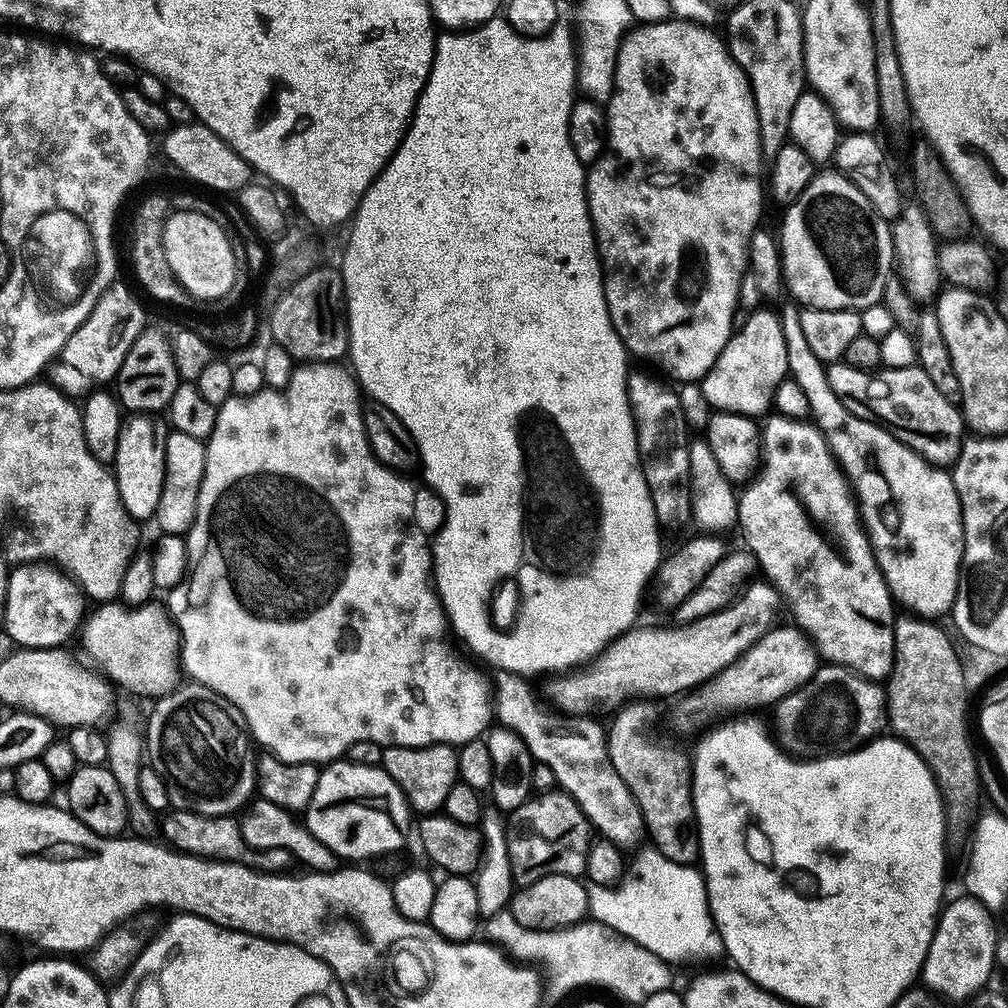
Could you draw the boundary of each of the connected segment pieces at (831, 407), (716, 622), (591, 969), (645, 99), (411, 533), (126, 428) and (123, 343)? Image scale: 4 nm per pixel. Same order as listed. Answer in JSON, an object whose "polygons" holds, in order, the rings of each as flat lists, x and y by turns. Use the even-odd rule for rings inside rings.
{"polygons":[[[788,302,784,309,779,309,778,316,782,326,782,334,786,338,786,362,788,376,802,388,809,402,809,413,824,441,832,452,844,473,844,479,850,485,862,527,868,533,868,542,872,545,872,553,876,555,876,565,884,576,893,601,905,608,905,613,916,618,947,617,952,610,952,603,960,581,960,561,964,558,964,519,958,502,956,487,951,475,945,469,937,468,923,460,910,446,898,442,894,434,882,430,874,422,866,422,858,418,858,414,850,414,846,406,830,390,828,373,824,361,810,350,806,338,802,335,800,308]],[[749,583,748,590,745,593,743,591,732,604,706,618,698,618,688,624,677,623,676,628,633,627,631,630,619,633,599,656,575,670,565,671,552,678,557,678,557,680,552,680,548,684,549,698,557,704,555,707,561,713,569,716,591,717,596,714,592,712,615,713,629,702,640,702,645,698,652,698,648,696,672,696,675,692,684,694,695,689,717,676,726,666,733,664,749,646,759,642,768,633,769,628,777,623,776,611,782,608,782,597,771,584,759,583]],[[503,910,483,921,482,932,513,961,527,962,532,966,541,964,547,995,549,992,552,996,564,996,571,988,580,988,583,984,601,984,634,1006,640,1006,648,996,671,989,674,984,673,969,665,961,604,924,581,922,570,928,539,932,518,926,511,911]],[[669,18,657,24,641,24,633,27,624,36,620,43,620,49,617,52,615,89,606,103,606,147,586,172,588,213,592,219,592,231,596,234,596,251,600,253,600,263,603,265,604,297,606,298,606,306,610,314,610,322,614,326,616,335,620,337,620,341,623,342,624,347,628,349,633,357,641,356,642,359,649,360,652,364,657,364,662,371,669,372,676,379,676,382,699,382,703,380,704,376,714,366,718,354,722,354,726,342,732,336,732,320,738,316,740,284,744,281,746,269,749,267,749,244,753,233,757,231,758,225,756,223,760,220,760,211,764,208,764,202,766,203,765,189,763,187,760,189,760,160,762,160,762,153,759,138,758,110,755,108,755,98,752,97,751,82,748,81,746,73,740,68,735,58,731,56,727,43,723,39,719,40,711,32,712,30,711,27,696,23,693,20]],[[304,362,304,363,301,363,301,364,300,364,300,365,299,365,299,366,296,366,296,367,293,367,293,369,292,369,292,377,291,377,291,378,290,378,290,379,289,379,289,382,288,382,288,384,287,384,287,385,285,385,285,387,284,387,284,388,281,388,281,389,279,389,279,390,277,390,277,389,274,389,274,388,271,388,271,387,265,387,265,388,264,388,264,389,263,389,263,390,261,390,261,391,258,391,258,392,255,392,255,394,254,394,254,395,252,395,252,396,237,396,237,395,235,395,235,394,233,394,233,396,231,396,231,397,230,397,230,398,229,398,229,400,227,400,227,401,226,401,226,402,225,402,225,403,224,403,224,404,221,404,221,405,219,405,219,408,218,408,218,411,217,411,217,413,216,413,216,425,215,425,215,426,214,426,214,430,213,430,213,431,212,431,212,435,211,435,211,436,209,436,209,437,208,437,208,439,207,439,207,441,206,441,206,447,207,447,207,450,208,450,208,453,207,453,207,454,206,454,206,470,205,470,205,471,204,471,204,477,203,477,203,478,202,478,202,486,201,486,201,487,200,487,200,493,199,493,199,494,198,494,198,510,197,510,197,511,196,511,196,517,195,517,195,518,194,518,194,522,193,522,193,523,192,523,192,529,191,529,191,530,189,530,189,532,188,532,188,533,187,533,187,534,186,534,186,543,187,543,187,567,188,567,188,569,187,569,187,573,186,573,186,583,185,583,185,584,184,584,184,585,183,585,183,588,184,588,184,587,185,587,185,588,184,588,184,593,182,593,182,594,181,594,181,596,180,596,180,601,178,601,178,602,177,602,177,604,176,604,176,605,174,605,174,606,173,606,173,605,171,605,171,608,170,608,170,615,171,615,171,617,172,617,172,619,173,619,173,620,175,620,175,622,176,622,176,627,177,627,177,629,178,629,178,631,179,631,179,634,180,634,180,639,181,639,181,641,182,641,182,666,183,666,183,669,184,669,184,670,185,670,185,671,186,671,186,672,187,672,187,675,188,675,188,672,189,672,189,674,190,674,190,675,192,675,192,676,189,676,189,677,191,677,191,679,192,679,192,680,193,680,193,681,195,681,195,683,197,683,197,684,204,684,204,685,206,685,206,686,207,686,207,687,208,687,208,688,209,688,209,689,210,689,210,690,214,690,214,691,215,691,215,692,217,692,217,693,218,693,218,694,222,694,222,698,226,698,226,699,227,699,227,700,229,700,229,701,230,701,230,703,232,703,232,704,233,704,233,705,234,705,234,706,238,706,238,710,239,710,239,711,240,711,240,713,241,713,241,714,242,714,242,718,246,718,246,722,247,722,247,723,248,723,248,730,249,730,249,733,250,733,250,735,251,735,251,737,252,737,252,739,253,739,253,741,255,741,255,743,256,743,256,744,257,744,257,745,260,745,260,744,262,744,262,745,263,745,263,746,264,746,264,747,266,747,266,748,264,748,264,749,266,749,266,750,267,750,267,751,268,751,268,752,269,752,269,753,271,753,271,755,274,755,274,756,276,756,276,757,277,757,277,758,279,758,279,760,284,760,284,761,285,761,285,762,287,762,287,763,288,763,288,764,314,764,314,765,317,765,317,766,320,766,320,765,323,765,323,764,324,764,324,763,325,763,325,762,331,762,331,761,334,761,334,760,338,760,338,759,341,759,341,757,343,757,343,756,344,756,344,755,345,755,345,753,347,753,347,750,348,750,348,748,349,748,349,747,350,747,350,746,353,746,353,745,354,745,354,744,355,744,355,743,356,743,356,742,366,742,366,741,367,741,367,740,369,740,369,741,370,741,370,742,374,742,374,743,378,743,378,744,381,744,381,745,383,745,383,746,406,746,406,747,407,747,407,748,421,748,421,747,422,747,422,746,430,746,430,745,431,745,431,744,451,744,451,745,453,745,453,746,459,746,459,745,461,745,461,744,465,744,465,742,466,742,466,741,467,741,467,740,475,740,475,739,477,739,477,738,480,738,480,737,483,737,483,736,484,736,484,735,485,735,485,733,487,733,487,732,488,732,488,731,489,731,489,728,490,728,490,725,491,725,491,724,492,724,492,723,493,723,493,720,494,720,494,692,493,692,493,689,492,689,492,688,491,688,491,687,490,687,490,680,489,680,489,677,488,677,488,680,487,680,487,678,486,678,486,677,484,677,484,676,483,676,483,674,482,674,482,673,480,673,480,672,479,672,479,670,478,670,478,669,476,669,476,668,475,668,475,666,474,666,474,665,472,665,472,664,467,664,467,662,466,662,466,661,464,661,464,660,463,660,463,658,462,658,462,657,460,657,460,656,459,656,459,654,458,654,458,653,456,653,456,652,455,652,455,650,454,650,454,649,452,649,452,644,451,644,451,642,450,642,450,641,448,641,448,640,444,640,444,631,445,631,445,632,446,632,446,633,447,633,447,632,448,632,448,631,449,631,449,628,450,628,450,625,449,625,449,623,448,623,448,621,447,621,447,619,446,619,446,617,445,617,445,615,444,615,444,607,443,607,443,606,441,606,441,605,440,605,440,597,439,597,439,596,437,596,437,594,436,594,436,586,435,586,435,583,433,583,433,580,434,580,434,548,433,548,433,545,432,545,432,544,431,544,431,543,430,543,430,538,432,538,432,537,435,537,435,535,436,535,436,533,437,533,437,532,439,532,439,531,440,531,440,526,441,526,441,524,443,524,443,522,444,522,444,514,443,514,443,511,440,511,440,510,438,510,438,497,437,497,437,495,436,495,436,493,435,493,435,492,433,492,433,491,432,491,432,489,431,489,431,488,429,488,429,487,427,487,427,486,421,486,421,488,415,488,415,486,414,486,414,485,412,485,412,484,411,484,411,482,410,482,410,481,408,481,408,480,403,480,403,478,402,478,402,477,400,477,400,476,403,476,403,475,400,475,400,474,397,474,397,473,396,473,396,472,395,472,395,471,393,471,393,469,390,469,390,468,388,468,388,467,387,467,387,466,386,466,386,465,384,465,384,464,383,464,383,463,382,463,382,462,380,462,380,461,379,461,379,460,378,460,378,458,377,458,377,457,376,457,376,456,375,456,375,455,374,455,374,453,373,453,373,452,372,452,372,450,371,450,371,446,370,446,370,445,369,445,369,444,368,444,368,440,367,440,367,432,366,432,366,430,365,430,365,429,364,429,364,413,363,413,363,411,362,411,362,403,361,403,361,404,360,404,360,396,361,396,361,397,362,397,362,389,361,389,361,387,360,387,360,385,359,385,359,383,358,383,358,381,357,381,357,379,356,379,356,377,355,377,355,375,353,375,353,373,352,373,352,372,351,372,351,371,349,371,349,369,348,369,348,368,347,368,347,367,345,367,345,368,346,368,346,369,344,369,344,368,343,368,343,367,344,367,344,366,345,366,345,365,344,365,344,364,343,364,343,363,340,363,340,362]],[[132,414,121,423,118,434,118,450,114,461,116,485,122,506,126,506,137,522,151,521,155,517,158,498,162,494,166,438,170,428,161,420,152,414]],[[113,282,98,298,98,302,94,302,94,310,90,310,86,322,82,322,82,326,78,326,78,330,70,334,58,357,59,362,47,369,46,376,52,387,59,388,69,398,84,398,101,386,111,385,120,373,130,346,134,346,134,338,144,332,144,308,140,305,139,298,120,283],[61,362,68,367,65,372]]]}

